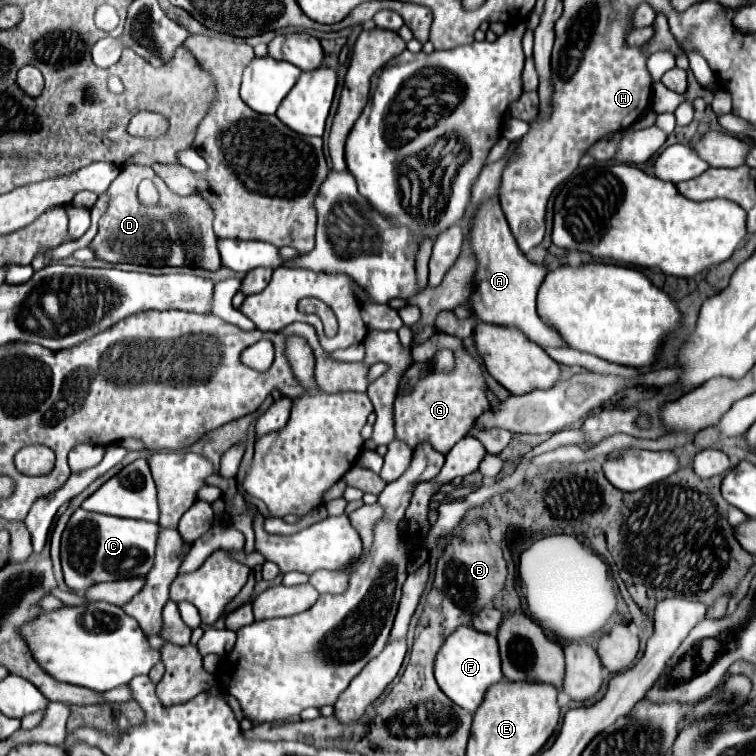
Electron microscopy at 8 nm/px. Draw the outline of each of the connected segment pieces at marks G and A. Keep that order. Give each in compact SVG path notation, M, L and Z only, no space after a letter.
M460 346L456 350L456 364L450 372L440 372L432 368L426 378L418 380L408 392L400 392L394 402L394 428L396 440L408 444L412 450L418 444L430 442L430 446L448 454L452 446L468 434L472 424L490 408L488 384L482 374L482 364Z
M498 198L488 200L476 210L472 219L472 246L476 248L476 260L480 264L476 272L476 292L472 294L472 300L468 300L474 316L480 322L514 326L542 348L570 348L570 344L558 334L558 330L544 322L536 310L538 288L544 282L548 268L544 264L530 262L526 254L518 248L500 210Z

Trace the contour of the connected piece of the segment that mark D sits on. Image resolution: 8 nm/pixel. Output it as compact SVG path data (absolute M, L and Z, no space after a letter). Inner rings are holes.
M132 164L124 168L106 190L108 208L98 220L98 234L92 240L96 256L106 262L130 262L144 266L198 266L210 272L222 268L218 238L212 222L214 212L208 202L198 196L176 196L151 167ZM150 178L160 194L158 204L144 206L138 200L138 184Z

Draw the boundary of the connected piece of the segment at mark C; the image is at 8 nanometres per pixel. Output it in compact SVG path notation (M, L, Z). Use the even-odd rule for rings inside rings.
M78 508L62 534L62 570L72 592L86 590L98 582L114 582L146 576L154 566L160 526L154 522L118 518Z

